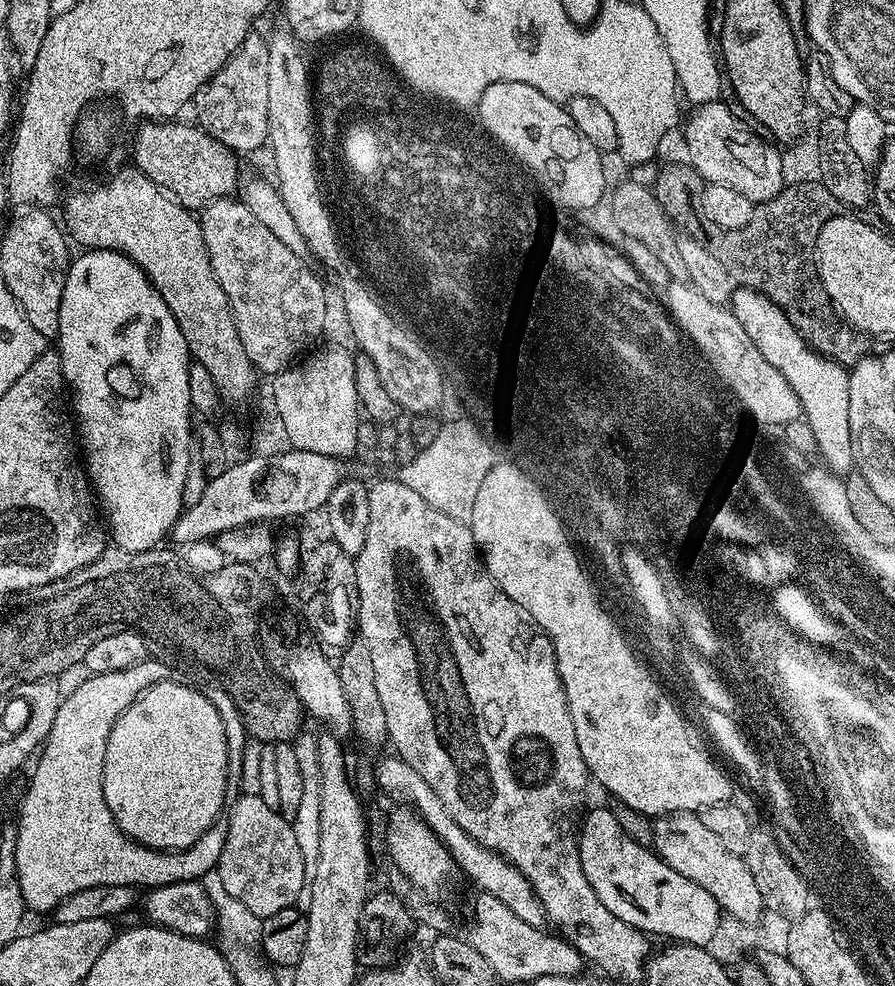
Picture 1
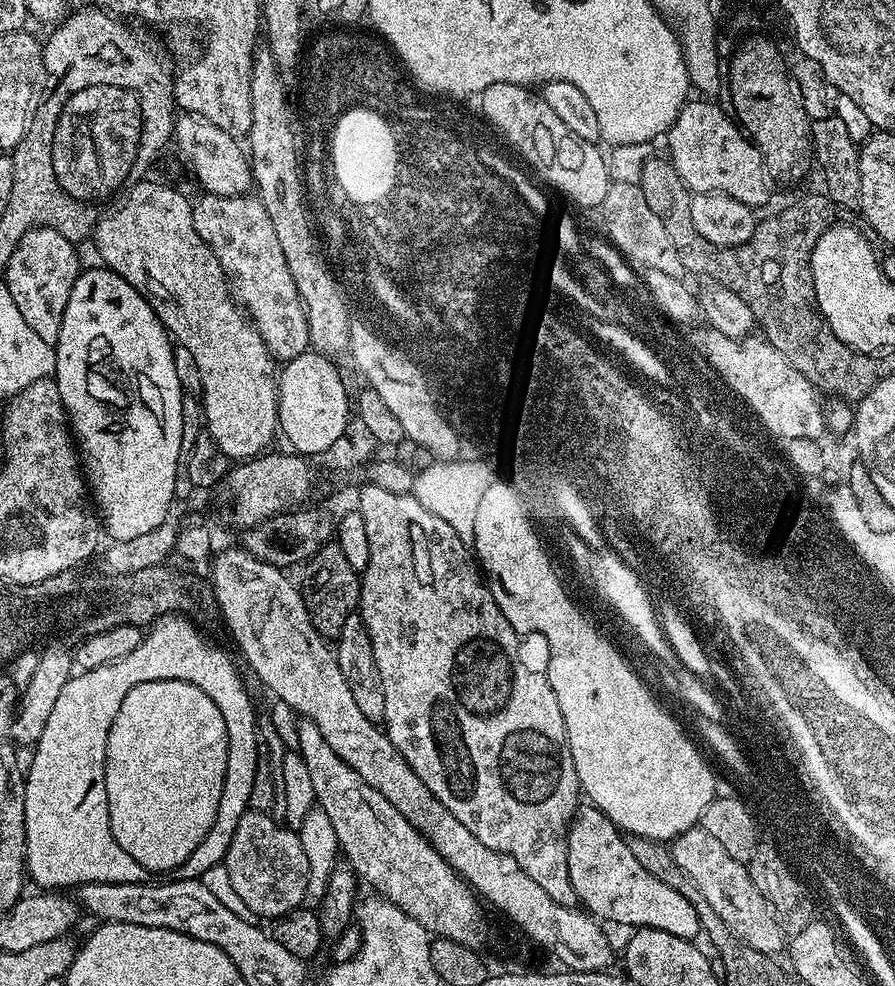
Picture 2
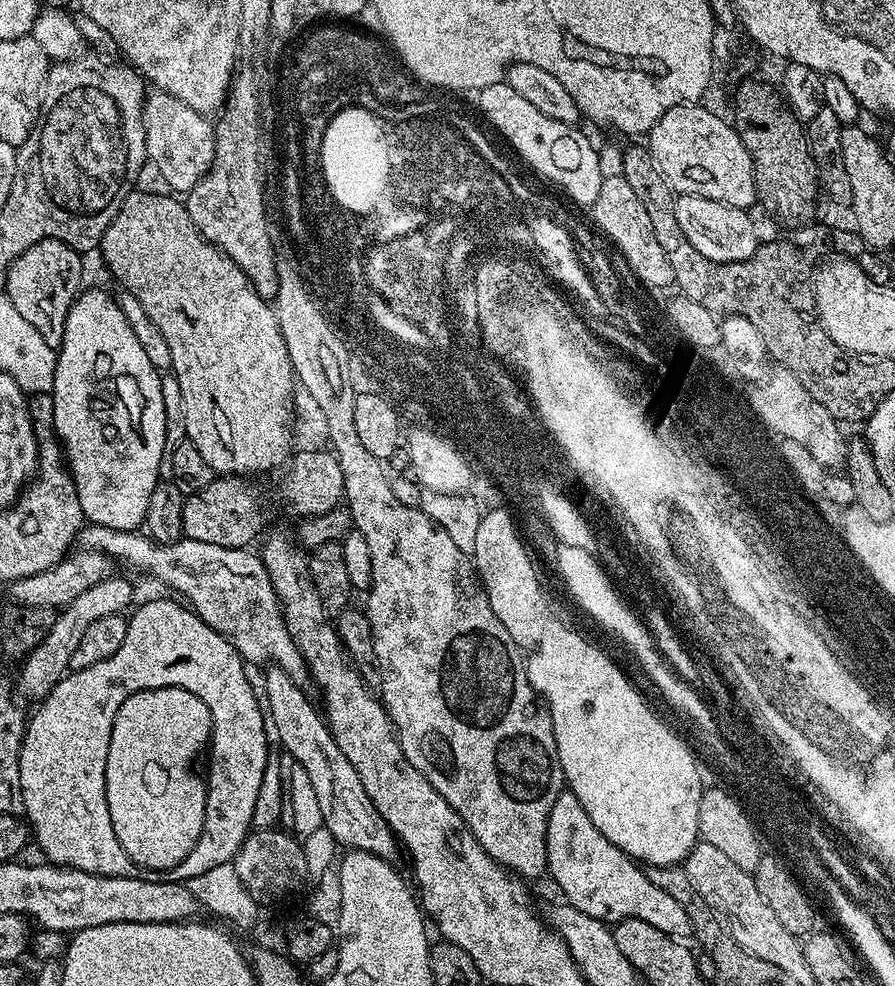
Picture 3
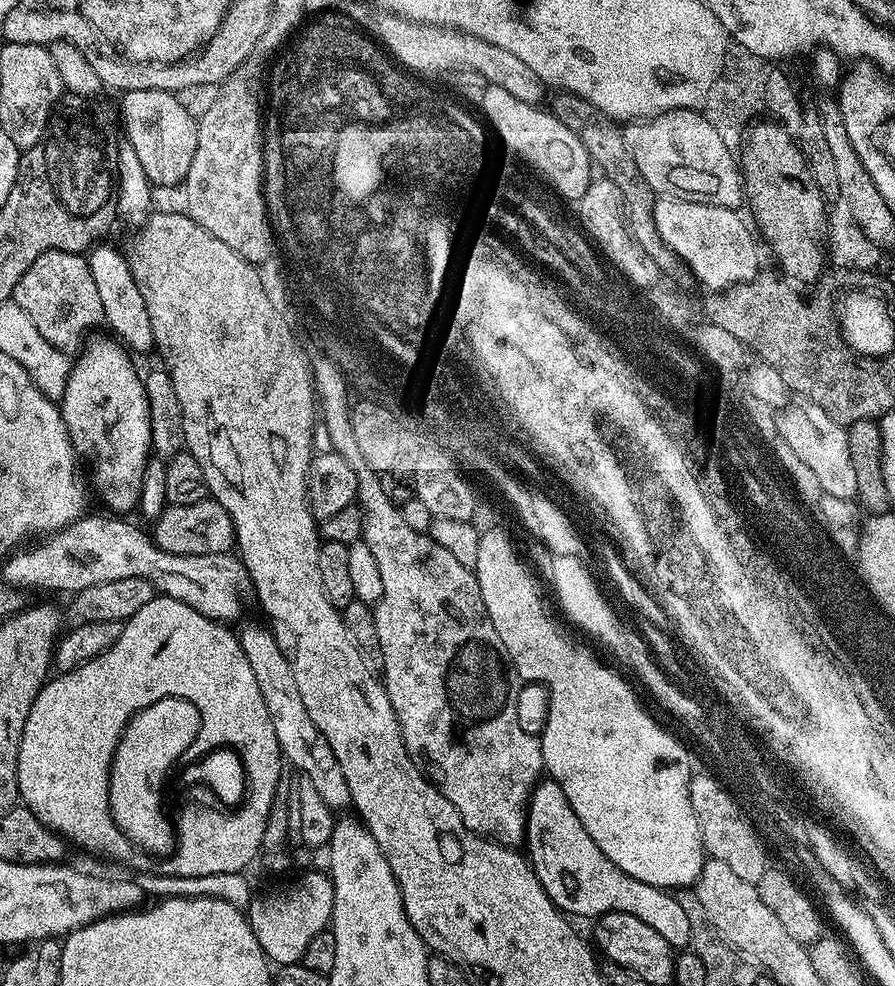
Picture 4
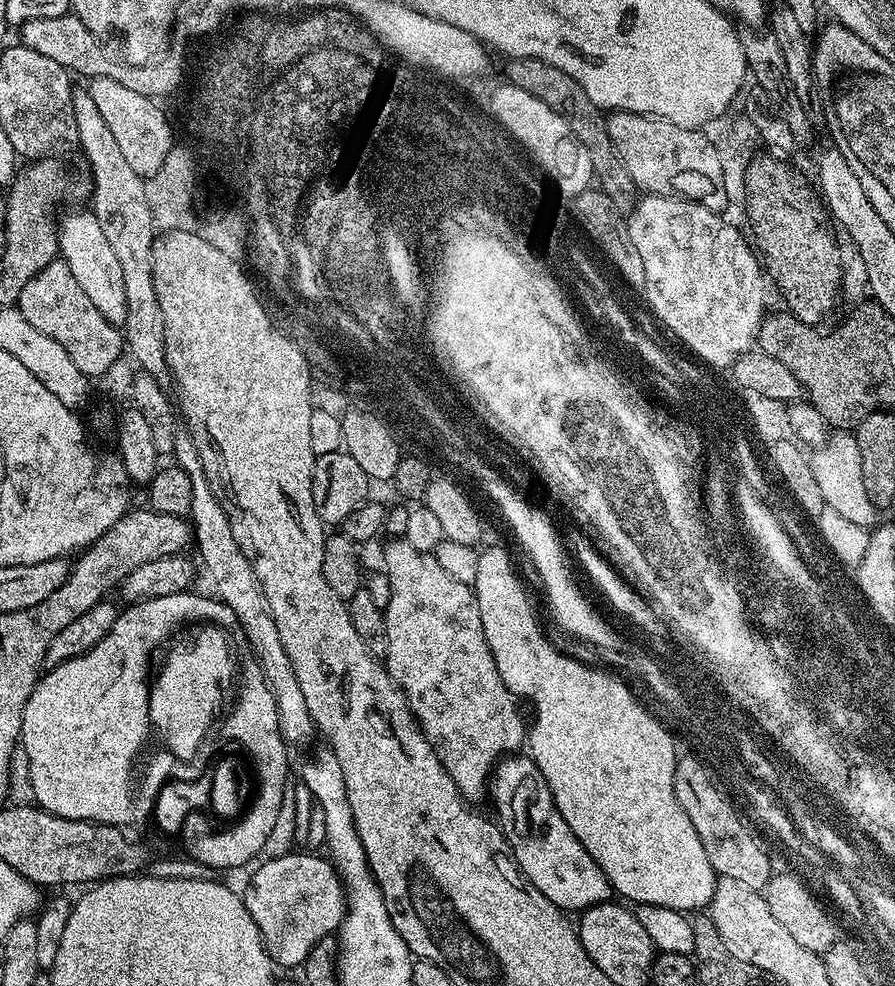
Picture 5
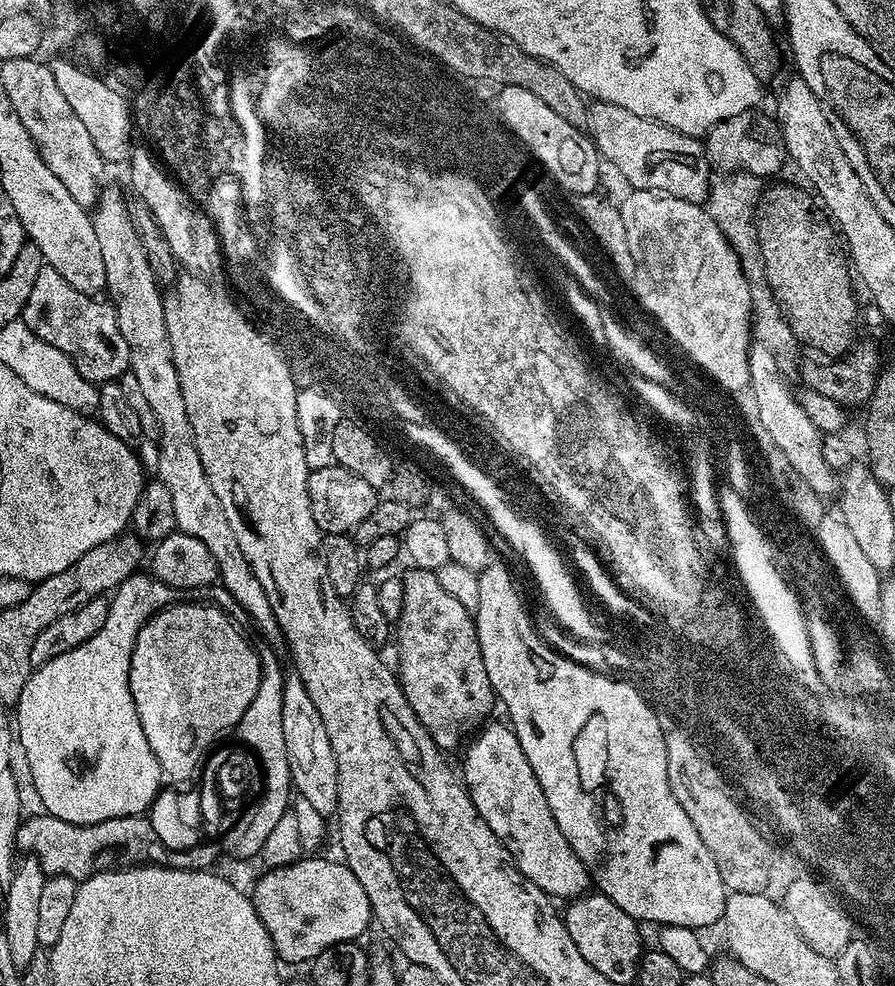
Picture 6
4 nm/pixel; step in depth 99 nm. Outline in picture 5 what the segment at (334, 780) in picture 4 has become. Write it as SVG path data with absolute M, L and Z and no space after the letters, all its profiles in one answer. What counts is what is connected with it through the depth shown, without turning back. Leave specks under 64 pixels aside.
M177 431L173 453L175 463L189 475L190 485L193 487L190 523L194 529L194 548L200 551L200 560L204 563L213 586L216 587L215 595L223 604L230 606L230 610L234 610L234 618L240 624L240 632L252 647L249 648L251 655L260 662L265 681L274 694L274 704L278 706L276 727L280 729L285 744L289 746L308 744L312 736L317 735L316 723L310 718L310 709L307 708L306 698L298 686L294 666L290 666L286 646L282 646L282 638L278 634L278 626L274 622L270 602L266 602L266 594L254 574L252 563L246 558L246 554L242 554L230 530L228 516L202 470L200 455L187 431Z

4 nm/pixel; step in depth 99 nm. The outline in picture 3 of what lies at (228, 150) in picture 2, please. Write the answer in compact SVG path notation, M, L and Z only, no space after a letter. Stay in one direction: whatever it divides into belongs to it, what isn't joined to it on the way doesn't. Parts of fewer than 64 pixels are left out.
M159 90L144 101L144 133L148 147L148 160L160 171L160 176L176 194L187 194L215 162L214 124L198 110L190 110L186 102Z

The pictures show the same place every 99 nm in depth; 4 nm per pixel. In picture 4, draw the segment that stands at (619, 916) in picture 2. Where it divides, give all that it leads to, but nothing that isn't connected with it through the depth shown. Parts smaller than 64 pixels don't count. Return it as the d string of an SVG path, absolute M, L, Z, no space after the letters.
M544 778L537 783L532 789L528 798L528 807L526 809L526 823L524 825L524 839L526 841L526 859L535 870L540 885L546 890L546 894L556 904L561 912L569 917L576 916L592 916L591 918L599 918L606 915L607 912L621 912L622 914L634 914L634 918L642 918L642 922L646 922L646 926L651 926L657 934L662 934L662 938L666 938L666 942L673 950L684 950L690 945L690 921L687 920L686 914L682 910L682 906L678 906L675 895L671 891L663 888L655 888L646 882L638 882L636 878L630 878L630 874L626 874L622 870L618 870L618 866L614 866L614 862L610 862L606 858L606 854L602 854L602 850L598 850L598 846L594 846L594 838L590 838L590 834L586 834L586 826L582 826L582 822L578 822L578 814L574 814L574 810L570 806L570 802L566 802L566 794L562 794L562 786L558 786L558 782L554 782L550 778Z

